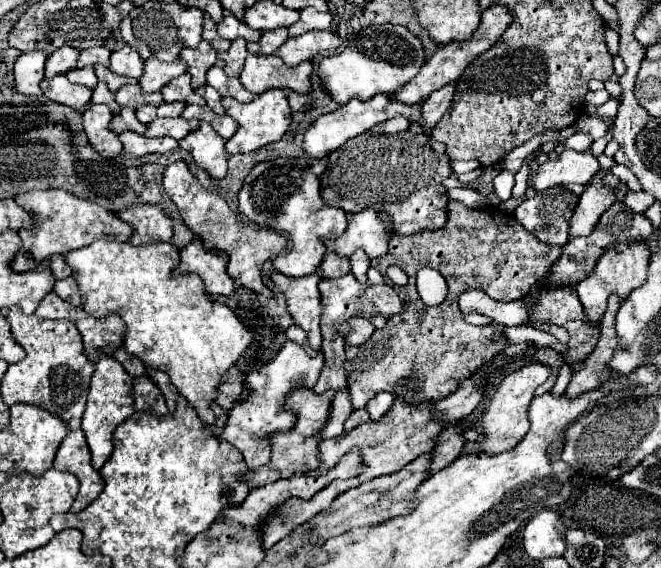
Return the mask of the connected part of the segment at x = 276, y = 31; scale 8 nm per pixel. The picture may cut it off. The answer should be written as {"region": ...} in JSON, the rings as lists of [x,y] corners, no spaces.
{"region":[[[273,28],[263,32],[261,40],[255,44],[247,44],[247,50],[251,54],[263,54],[263,56],[271,56],[279,50],[279,46],[287,40],[287,28]]]}

